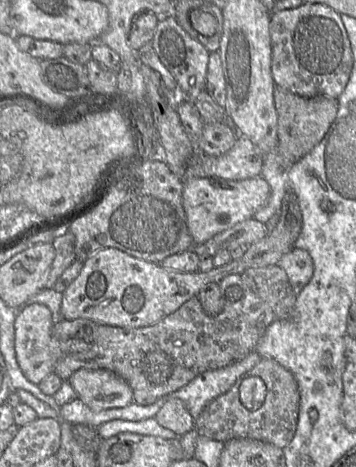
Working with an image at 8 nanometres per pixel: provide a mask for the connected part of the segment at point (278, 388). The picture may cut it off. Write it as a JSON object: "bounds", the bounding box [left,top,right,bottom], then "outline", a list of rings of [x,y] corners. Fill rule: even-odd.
{"bounds":[195,357,300,449],"outline":[[[262,357],[244,377],[240,377],[224,394],[209,402],[195,420],[198,434],[213,440],[227,442],[236,438],[264,441],[283,449],[295,434],[298,422],[300,394],[294,375],[277,361]],[[256,376],[266,385],[266,396],[262,406],[250,411],[240,401],[239,388],[245,377]]]}

